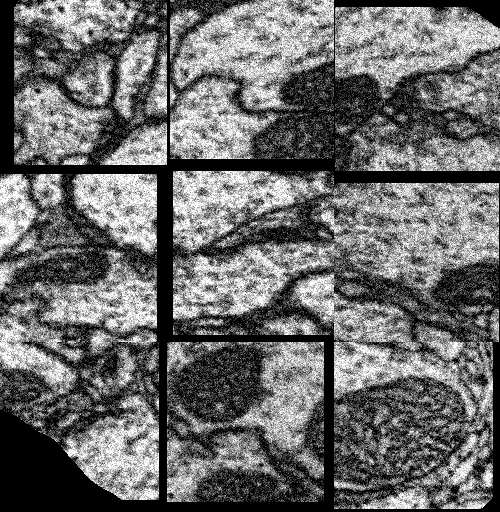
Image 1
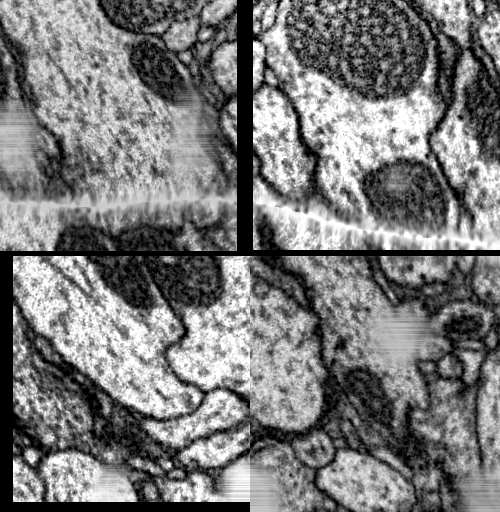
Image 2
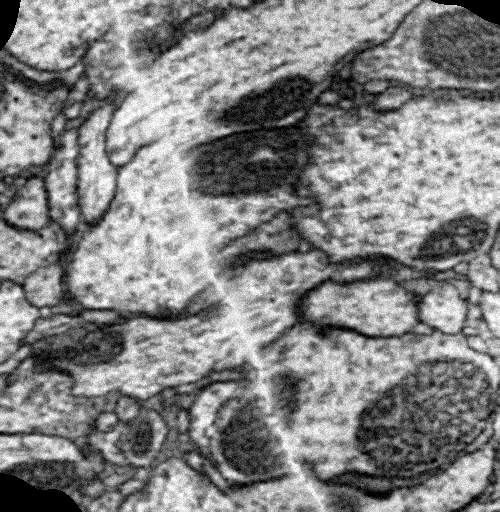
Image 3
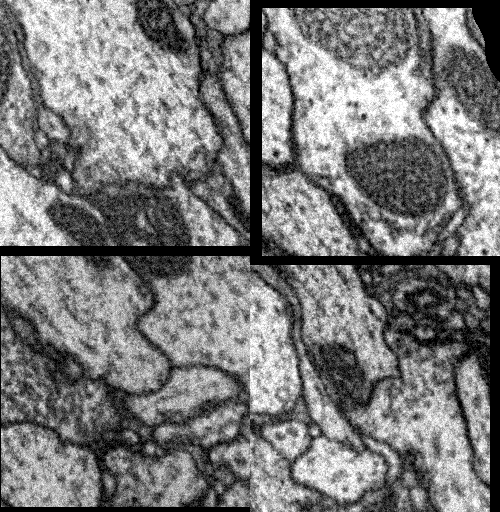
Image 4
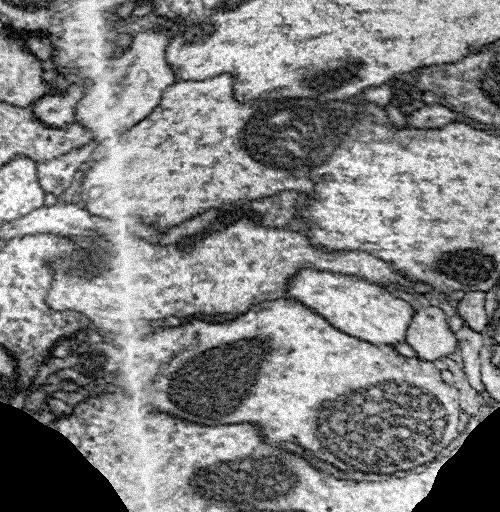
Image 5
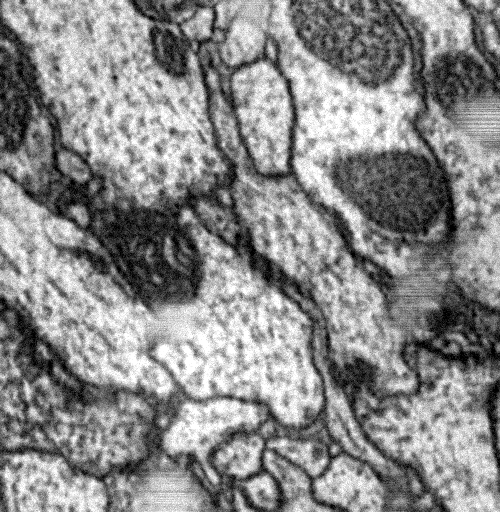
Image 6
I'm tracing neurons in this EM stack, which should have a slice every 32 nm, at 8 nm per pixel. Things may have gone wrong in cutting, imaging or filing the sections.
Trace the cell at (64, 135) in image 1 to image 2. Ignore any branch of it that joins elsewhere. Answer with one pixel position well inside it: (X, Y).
(288, 497)

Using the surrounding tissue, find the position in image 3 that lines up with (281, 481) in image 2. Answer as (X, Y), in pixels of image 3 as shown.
(18, 248)

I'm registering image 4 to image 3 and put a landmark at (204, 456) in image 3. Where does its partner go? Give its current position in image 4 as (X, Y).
(447, 230)

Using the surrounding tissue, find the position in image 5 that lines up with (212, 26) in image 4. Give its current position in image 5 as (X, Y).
(425, 310)

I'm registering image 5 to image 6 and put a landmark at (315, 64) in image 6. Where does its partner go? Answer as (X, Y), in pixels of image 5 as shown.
(374, 378)

